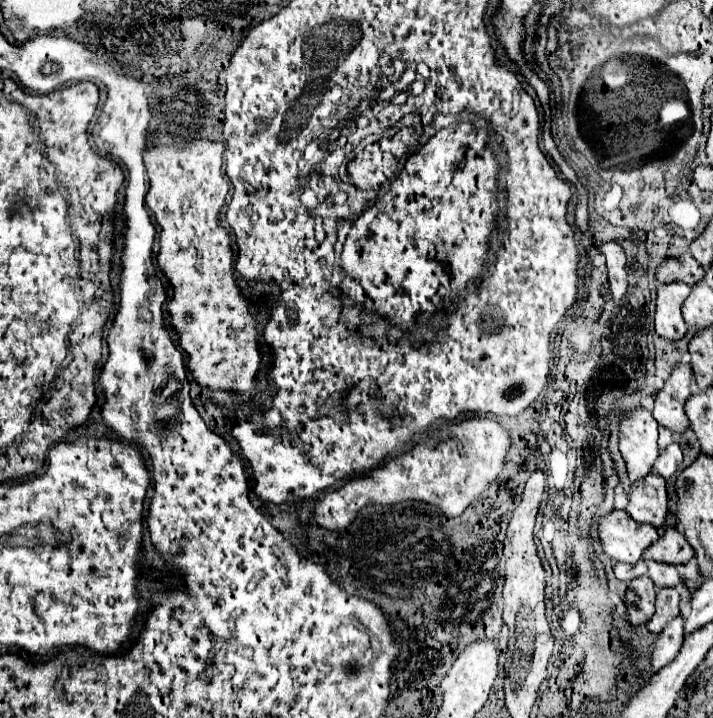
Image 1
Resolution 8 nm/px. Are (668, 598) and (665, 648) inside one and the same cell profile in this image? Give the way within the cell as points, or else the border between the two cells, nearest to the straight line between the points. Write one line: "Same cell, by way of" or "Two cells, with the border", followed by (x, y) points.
Two cells, with the border (657, 635), (660, 635), (660, 632), (663, 632), (664, 628), (666, 628), (666, 626), (672, 620), (674, 620), (674, 618), (677, 618), (680, 615)

